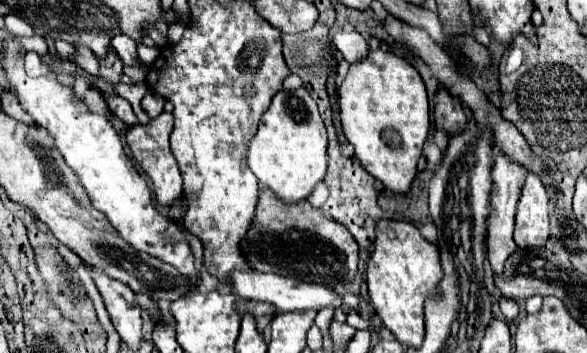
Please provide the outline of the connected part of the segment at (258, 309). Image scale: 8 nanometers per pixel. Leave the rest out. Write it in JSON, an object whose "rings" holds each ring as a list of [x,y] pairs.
{"rings":[[[236,299],[236,309],[238,309],[240,315],[250,313],[256,319],[258,333],[264,333],[264,329],[270,323],[270,319],[274,319],[274,315],[278,313],[278,309],[270,307],[268,303],[246,303],[244,299]]]}

